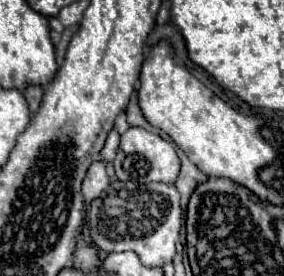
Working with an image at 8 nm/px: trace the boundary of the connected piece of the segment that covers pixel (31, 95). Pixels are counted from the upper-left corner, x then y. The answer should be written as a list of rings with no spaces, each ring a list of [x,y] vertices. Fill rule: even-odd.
[[[27,85],[23,89],[23,95],[25,99],[29,101],[29,107],[31,107],[31,113],[35,113],[41,105],[41,97],[43,97],[43,87],[41,85]]]

